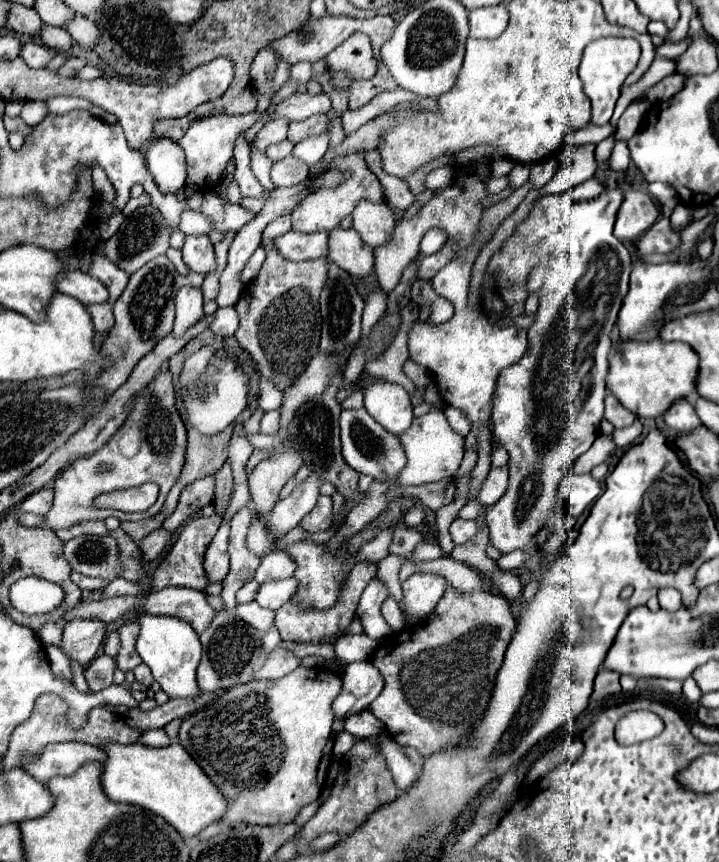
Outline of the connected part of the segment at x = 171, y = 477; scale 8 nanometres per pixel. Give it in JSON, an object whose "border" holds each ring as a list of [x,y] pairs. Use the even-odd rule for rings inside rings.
{"border":[[[158,372],[152,382],[142,388],[134,400],[134,408],[126,422],[120,426],[120,430],[110,438],[104,448],[96,450],[90,456],[82,456],[72,460],[70,466],[66,466],[54,480],[54,506],[46,514],[44,526],[50,530],[58,530],[64,526],[72,526],[84,520],[106,520],[108,516],[122,520],[144,520],[152,518],[164,504],[168,492],[176,484],[176,480],[182,474],[184,462],[186,462],[186,446],[188,436],[184,422],[176,410],[176,398],[174,398],[174,386],[172,386],[172,372]],[[144,482],[156,482],[160,486],[160,496],[156,504],[140,514],[126,514],[120,510],[100,510],[94,508],[94,498],[106,492],[114,490],[128,490],[134,486],[140,486]]]}

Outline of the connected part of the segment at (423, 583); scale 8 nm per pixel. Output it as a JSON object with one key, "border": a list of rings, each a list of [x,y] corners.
{"border":[[[416,572],[406,582],[402,582],[404,590],[404,602],[406,602],[406,614],[424,618],[428,616],[438,600],[444,596],[448,588],[448,582],[442,576],[430,574],[430,572]]]}

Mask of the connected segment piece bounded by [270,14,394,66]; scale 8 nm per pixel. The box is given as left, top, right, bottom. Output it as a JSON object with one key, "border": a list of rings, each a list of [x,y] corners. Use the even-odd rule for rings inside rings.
{"border":[[[328,14],[326,18],[322,18],[322,20],[310,18],[308,24],[306,24],[300,32],[292,32],[292,34],[288,34],[288,36],[284,36],[284,38],[272,42],[270,48],[280,56],[280,60],[284,60],[284,62],[290,64],[290,66],[294,66],[294,64],[298,64],[298,62],[318,62],[318,60],[324,60],[324,58],[328,56],[328,52],[332,52],[338,44],[342,44],[352,32],[360,30],[360,32],[366,32],[366,34],[370,36],[374,54],[378,54],[378,50],[380,50],[380,46],[384,44],[384,40],[388,40],[388,38],[392,36],[392,32],[394,32],[394,28],[390,28],[390,26],[392,26],[392,20],[390,20],[390,24],[374,26],[372,22],[378,20],[378,18],[380,18],[380,16],[370,18],[370,20],[354,20],[354,18],[338,18],[338,16],[330,16],[330,14]]]}

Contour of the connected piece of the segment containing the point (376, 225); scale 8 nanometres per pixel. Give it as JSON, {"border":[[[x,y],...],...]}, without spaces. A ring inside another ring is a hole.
{"border":[[[360,200],[352,212],[354,230],[372,248],[384,244],[394,228],[394,214],[386,204],[372,204],[370,200]]]}

